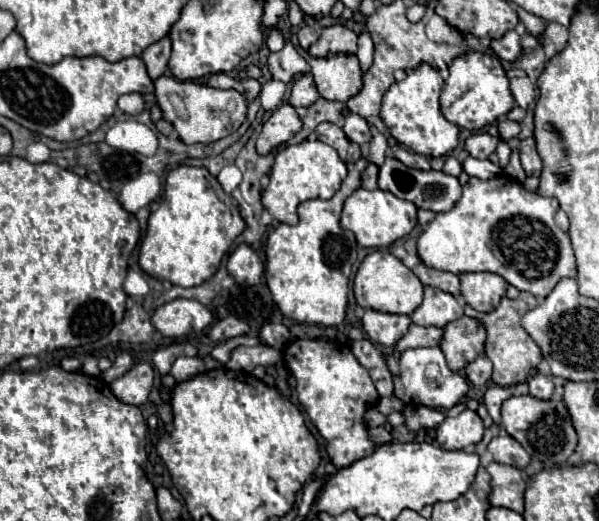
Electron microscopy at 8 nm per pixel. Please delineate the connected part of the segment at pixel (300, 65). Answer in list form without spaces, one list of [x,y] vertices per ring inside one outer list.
[[[287,42],[281,52],[269,54],[267,64],[269,64],[269,72],[273,74],[273,78],[277,78],[285,84],[295,74],[307,74],[309,72],[309,62],[297,52],[297,48],[291,42]]]

